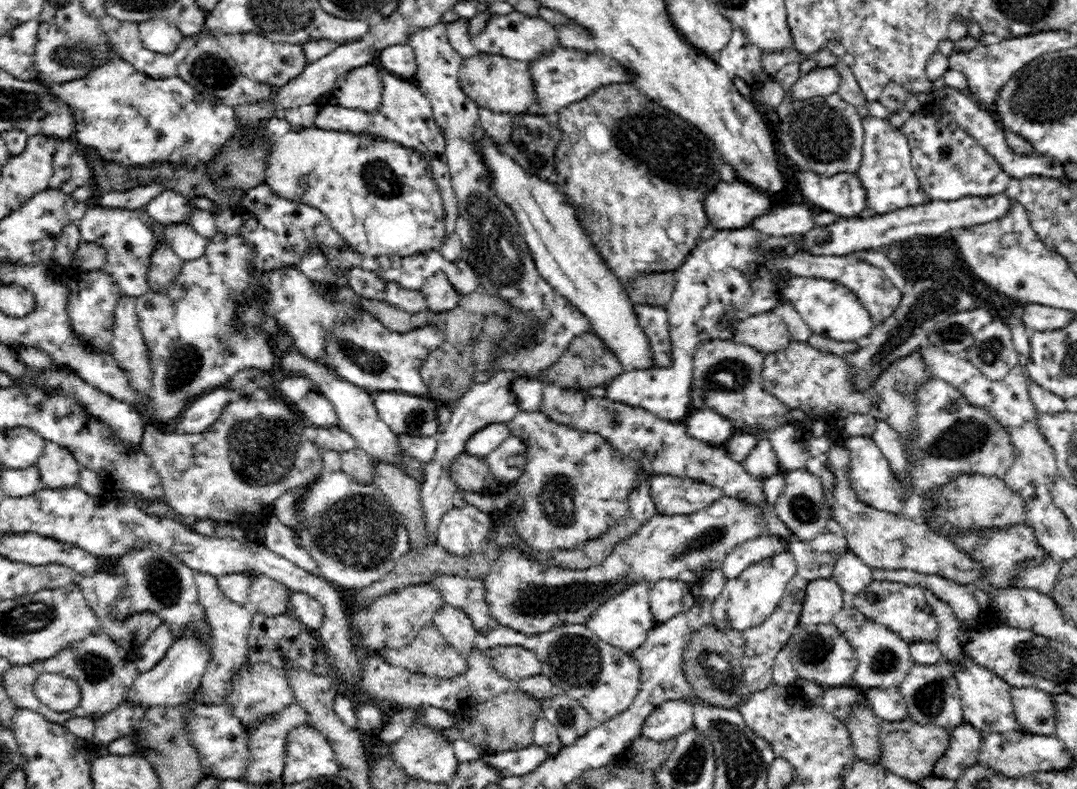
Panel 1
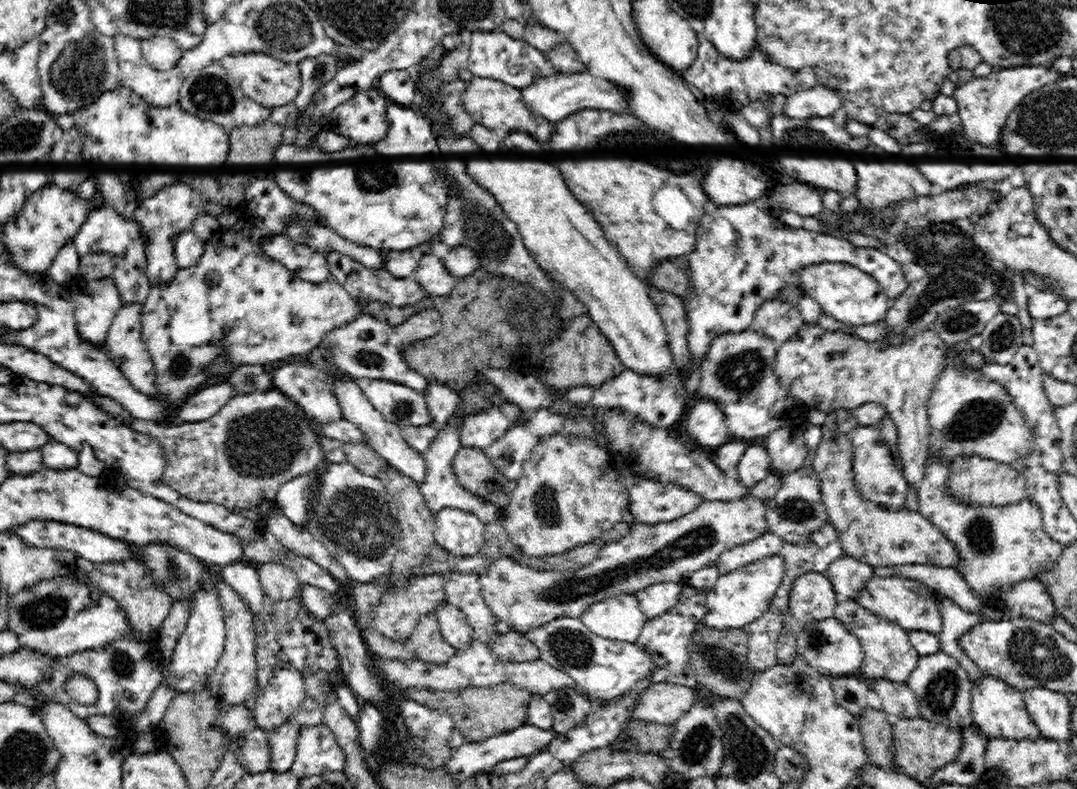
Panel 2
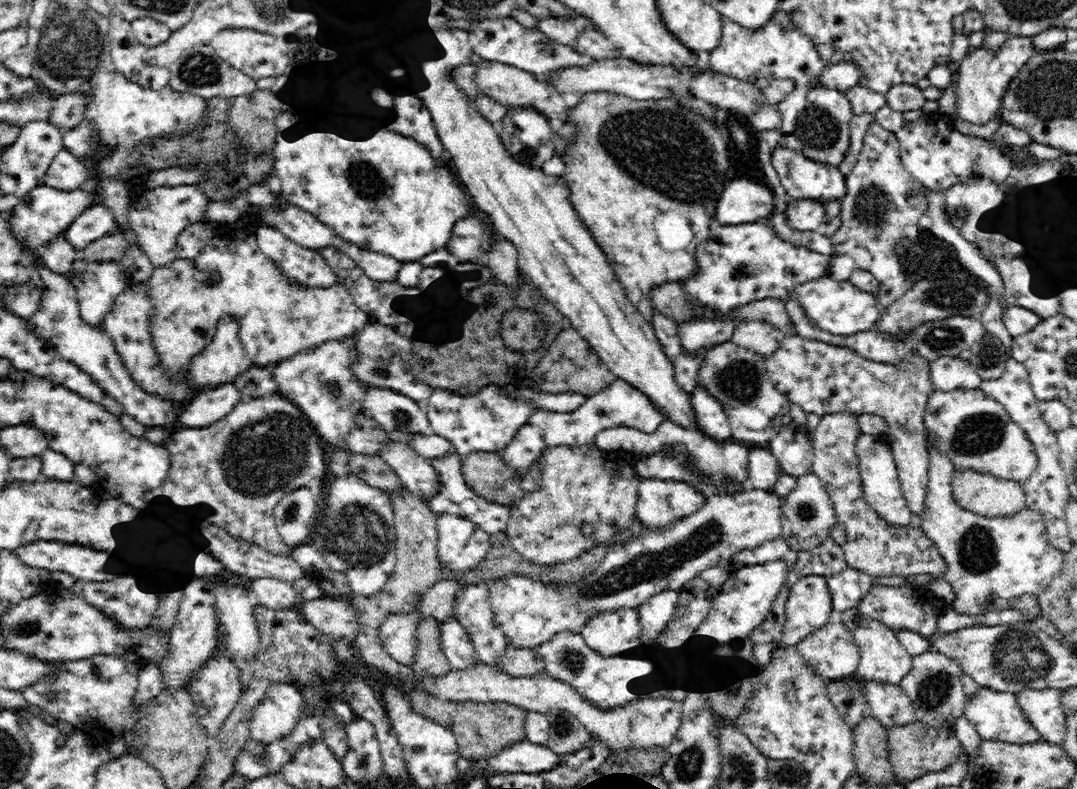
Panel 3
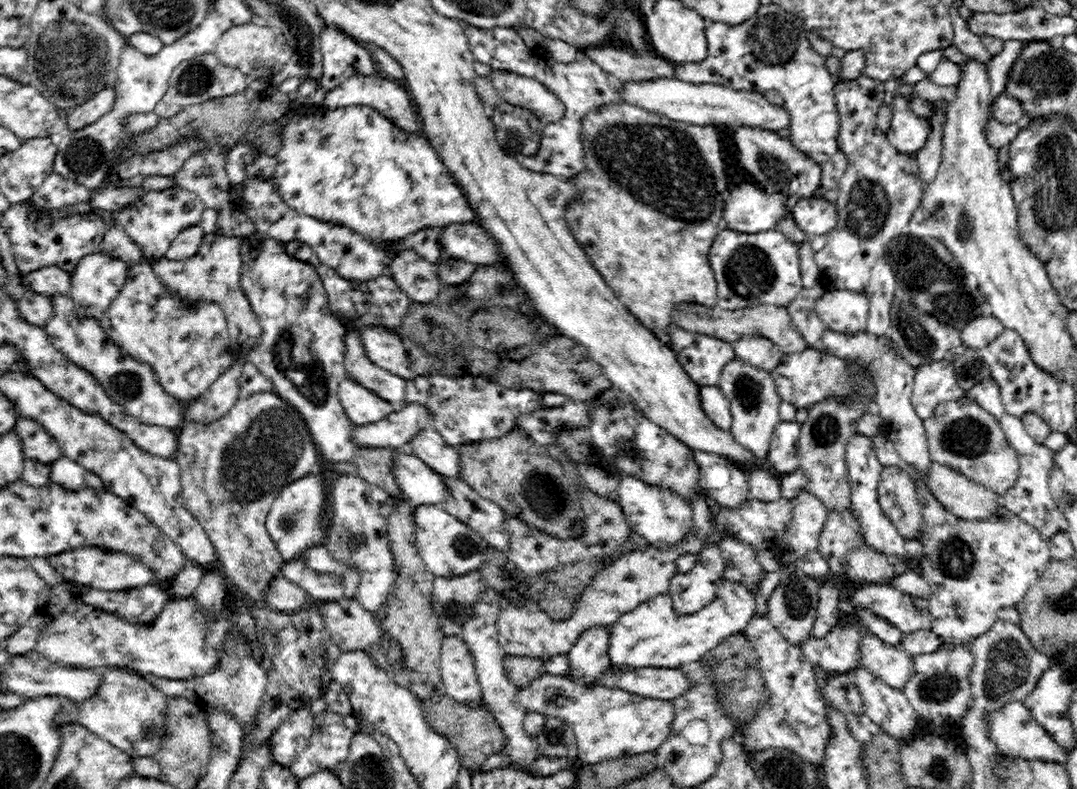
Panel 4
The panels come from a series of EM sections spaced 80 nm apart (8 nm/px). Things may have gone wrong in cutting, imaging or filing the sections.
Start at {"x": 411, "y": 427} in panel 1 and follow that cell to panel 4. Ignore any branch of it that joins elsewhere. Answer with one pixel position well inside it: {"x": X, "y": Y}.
{"x": 362, "y": 405}

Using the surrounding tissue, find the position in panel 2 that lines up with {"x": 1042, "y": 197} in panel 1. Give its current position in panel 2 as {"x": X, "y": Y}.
{"x": 1049, "y": 187}

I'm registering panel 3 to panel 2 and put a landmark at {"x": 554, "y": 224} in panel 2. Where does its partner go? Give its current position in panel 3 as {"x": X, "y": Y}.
{"x": 556, "y": 243}

